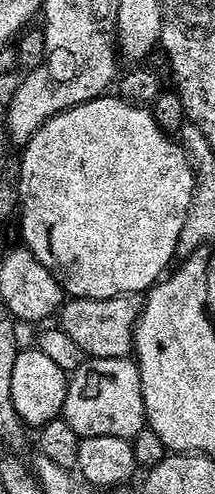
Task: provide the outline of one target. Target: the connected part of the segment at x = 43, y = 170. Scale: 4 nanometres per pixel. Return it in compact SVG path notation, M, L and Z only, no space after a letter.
M104 94L97 97L95 100L90 100L84 104L73 106L69 110L59 112L53 118L49 118L39 127L33 134L33 138L29 138L27 144L22 145L21 152L23 157L19 160L19 196L17 195L17 217L19 216L19 228L23 231L22 243L29 251L37 258L37 262L41 262L41 266L45 266L57 278L57 282L63 287L64 293L68 297L74 298L80 296L81 298L113 298L114 296L130 296L132 294L143 294L148 291L168 271L167 263L170 260L176 259L175 247L181 238L181 226L185 226L185 218L187 217L187 208L191 204L191 194L195 191L195 176L191 173L191 167L187 161L187 155L183 153L182 147L168 133L160 130L157 122L151 117L150 111L146 107L138 104L126 104L124 100L120 100L118 95Z

